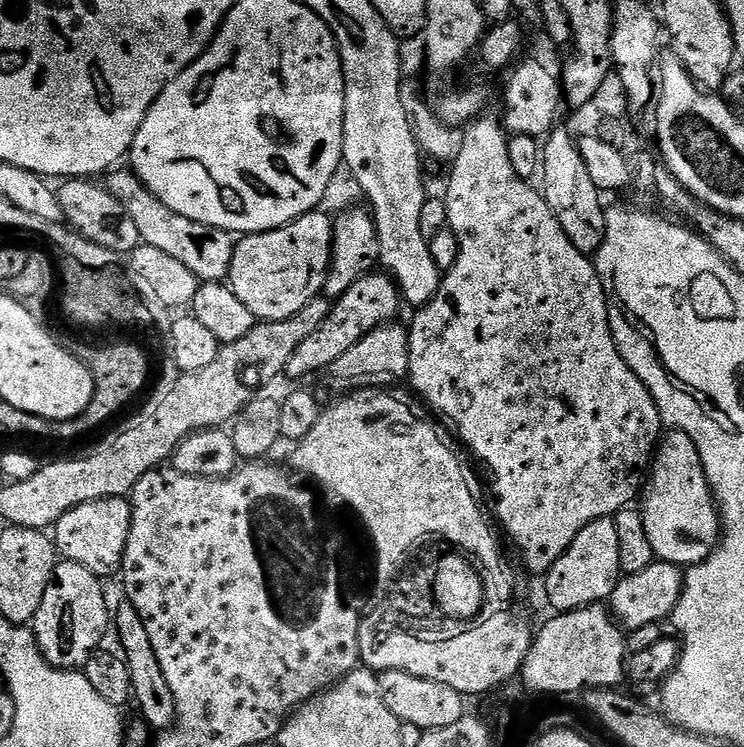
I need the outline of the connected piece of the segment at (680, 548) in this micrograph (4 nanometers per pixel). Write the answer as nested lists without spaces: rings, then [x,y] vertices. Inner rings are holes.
[[[665,431],[657,444],[642,489],[642,511],[646,534],[657,560],[681,566],[700,564],[719,545],[722,539],[720,509],[708,485],[698,446],[694,446],[685,432]]]

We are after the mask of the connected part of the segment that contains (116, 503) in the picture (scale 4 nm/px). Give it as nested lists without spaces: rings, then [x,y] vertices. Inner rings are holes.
[[[123,496],[82,502],[82,506],[74,506],[74,510],[62,514],[62,518],[54,525],[56,551],[63,559],[86,566],[86,570],[98,577],[115,577],[124,561],[131,521],[132,506]]]

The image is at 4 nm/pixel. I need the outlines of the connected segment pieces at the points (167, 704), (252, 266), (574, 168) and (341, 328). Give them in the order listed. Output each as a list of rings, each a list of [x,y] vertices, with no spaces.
[[[120,602],[114,608],[114,636],[120,639],[118,645],[126,666],[130,666],[130,686],[132,687],[132,700],[140,703],[139,715],[145,724],[152,730],[163,730],[173,727],[176,722],[176,707],[174,698],[170,694],[170,686],[166,686],[166,678],[162,674],[162,666],[158,662],[158,654],[154,654],[154,646],[146,634],[146,626],[138,610],[127,602]]]
[[[324,210],[308,212],[275,228],[269,232],[244,234],[236,240],[234,258],[230,262],[230,274],[227,278],[228,287],[238,294],[238,299],[254,314],[257,321],[269,324],[290,319],[302,306],[306,306],[314,297],[324,291],[324,283],[328,277],[328,267],[332,265],[332,222],[333,217],[327,216]]]
[[[557,126],[548,133],[542,144],[542,191],[546,206],[550,206],[550,214],[558,218],[558,226],[566,230],[566,238],[574,242],[574,247],[589,258],[595,257],[596,251],[606,238],[605,197],[600,188],[594,186],[594,178],[590,178],[590,170],[582,159],[577,137],[571,136],[563,126]]]
[[[373,274],[371,276],[361,276],[346,294],[342,294],[339,300],[335,301],[328,309],[326,322],[290,354],[290,362],[286,362],[284,376],[287,379],[300,380],[303,376],[308,376],[311,372],[320,372],[331,369],[332,363],[350,346],[354,346],[365,336],[370,334],[370,330],[380,328],[384,324],[397,319],[396,311],[402,308],[402,297],[400,289],[396,287],[395,280],[387,274]]]

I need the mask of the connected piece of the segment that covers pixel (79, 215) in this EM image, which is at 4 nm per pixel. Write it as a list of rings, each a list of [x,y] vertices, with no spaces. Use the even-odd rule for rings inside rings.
[[[68,178],[63,181],[64,185],[56,188],[56,197],[62,206],[64,224],[72,227],[80,236],[85,236],[92,244],[105,248],[108,252],[121,252],[127,254],[135,250],[141,244],[138,234],[138,225],[134,218],[126,214],[122,202],[110,194],[110,190],[103,183],[92,178]]]

